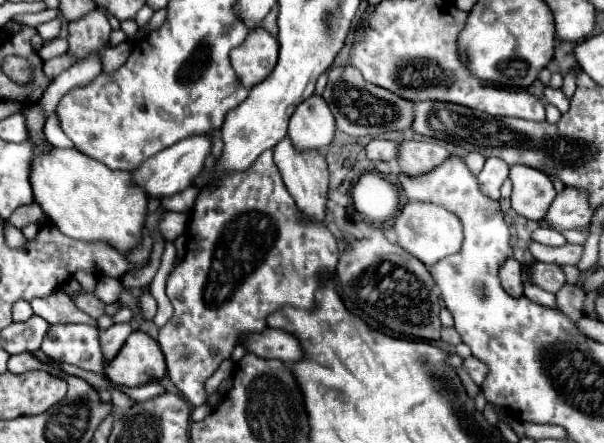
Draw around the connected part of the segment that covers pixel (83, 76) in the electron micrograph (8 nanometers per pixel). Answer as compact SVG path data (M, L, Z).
M88 57L86 61L80 61L80 63L72 65L70 69L66 69L64 73L60 73L50 83L46 93L42 95L42 101L38 101L38 105L42 105L42 109L46 109L46 119L54 113L62 95L66 95L70 89L90 85L90 81L94 81L94 77L98 77L98 73L102 73L98 57Z

